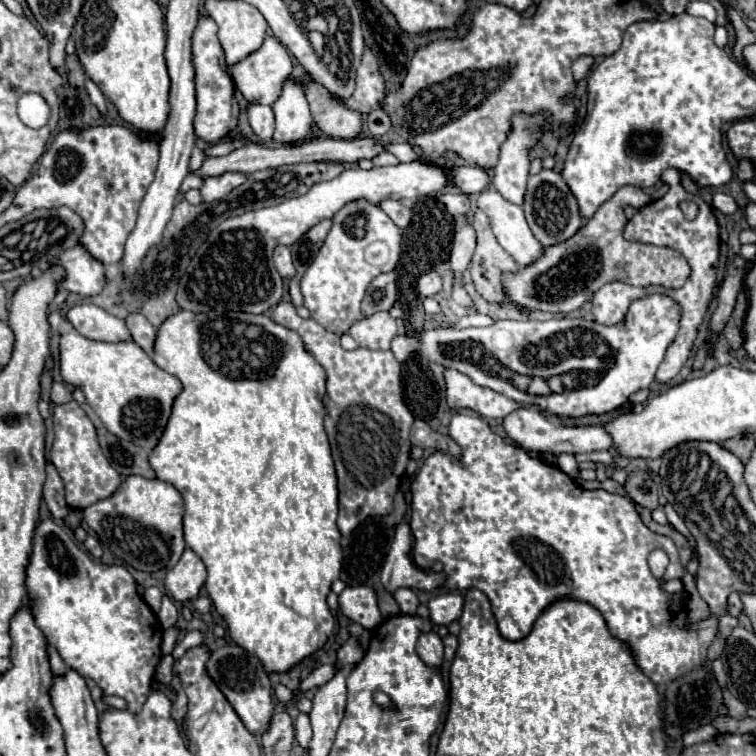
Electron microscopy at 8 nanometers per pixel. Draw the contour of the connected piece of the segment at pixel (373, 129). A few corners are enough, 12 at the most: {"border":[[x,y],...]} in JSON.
{"border":[[380,107],[368,115],[366,125],[372,137],[392,129],[390,117]]}

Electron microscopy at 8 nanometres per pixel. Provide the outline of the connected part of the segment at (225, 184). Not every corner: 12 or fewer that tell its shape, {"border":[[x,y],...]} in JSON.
{"border":[[224,173],[204,181],[206,203],[218,201],[246,181],[242,173]]}

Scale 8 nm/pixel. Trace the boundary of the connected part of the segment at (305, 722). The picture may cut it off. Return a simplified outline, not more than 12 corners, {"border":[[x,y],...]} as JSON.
{"border":[[300,713],[296,719],[296,739],[302,749],[312,739],[310,719]]}

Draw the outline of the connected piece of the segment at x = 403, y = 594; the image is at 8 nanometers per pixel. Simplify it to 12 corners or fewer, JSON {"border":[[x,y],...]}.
{"border":[[412,589],[394,591],[404,615],[416,613],[418,597]]}

